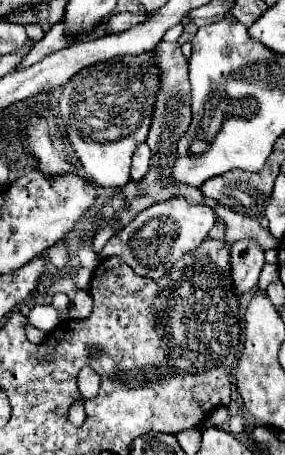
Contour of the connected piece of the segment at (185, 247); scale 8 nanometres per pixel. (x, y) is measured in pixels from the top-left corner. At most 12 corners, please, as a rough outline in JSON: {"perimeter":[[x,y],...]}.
{"perimeter":[[182,197],[138,213],[102,249],[160,279],[216,223]]}

